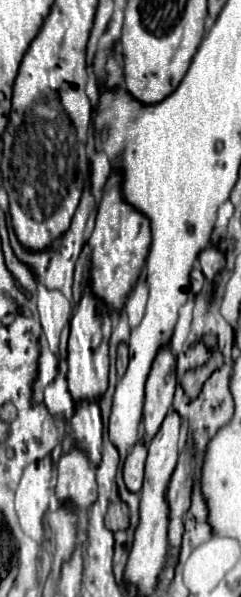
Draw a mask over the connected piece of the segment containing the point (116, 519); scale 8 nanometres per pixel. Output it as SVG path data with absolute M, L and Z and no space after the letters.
M119 501L109 505L105 526L112 532L129 528L129 508L125 502Z

